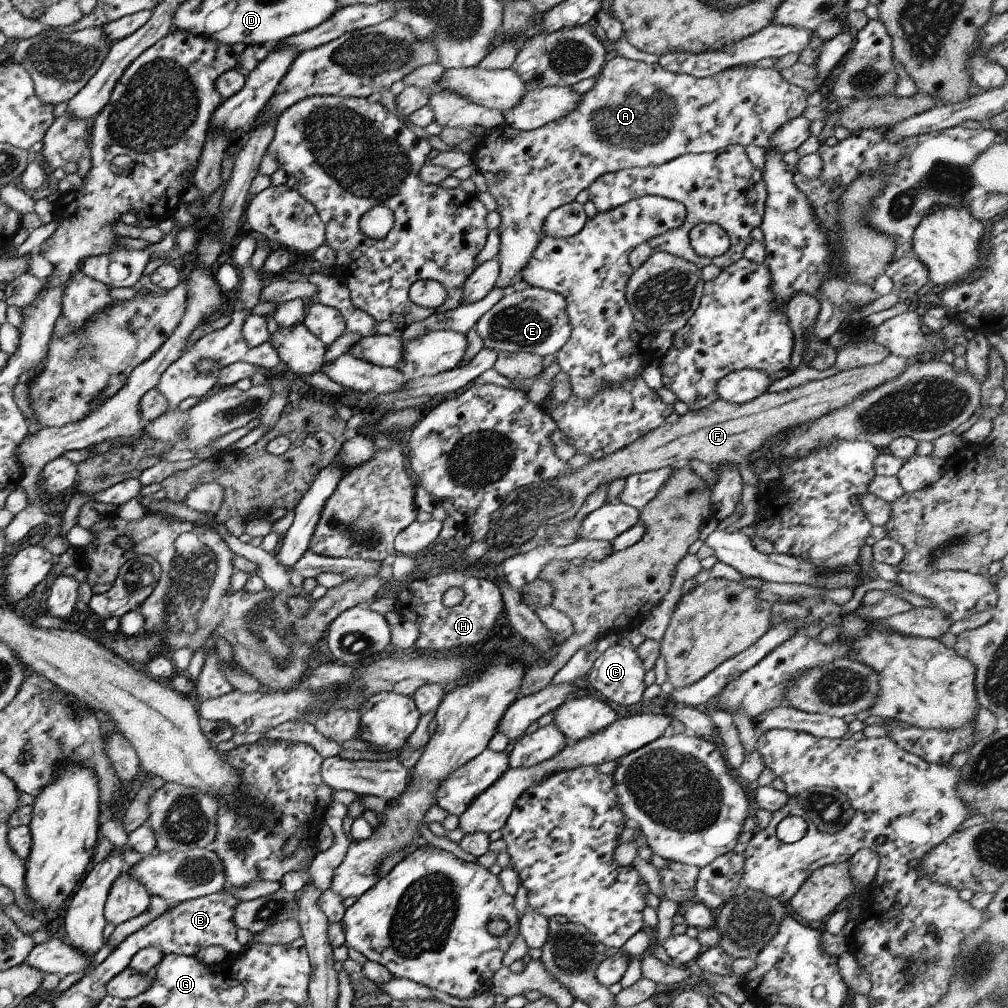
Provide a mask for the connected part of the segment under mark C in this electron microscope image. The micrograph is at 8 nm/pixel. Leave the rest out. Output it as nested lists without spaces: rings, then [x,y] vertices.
[[[614,644],[609,646],[601,655],[597,655],[591,668],[586,673],[586,679],[602,699],[607,702],[615,702],[619,706],[629,706],[637,704],[641,700],[644,690],[643,678],[645,670],[643,670],[643,662],[639,660],[639,654],[630,646]]]

